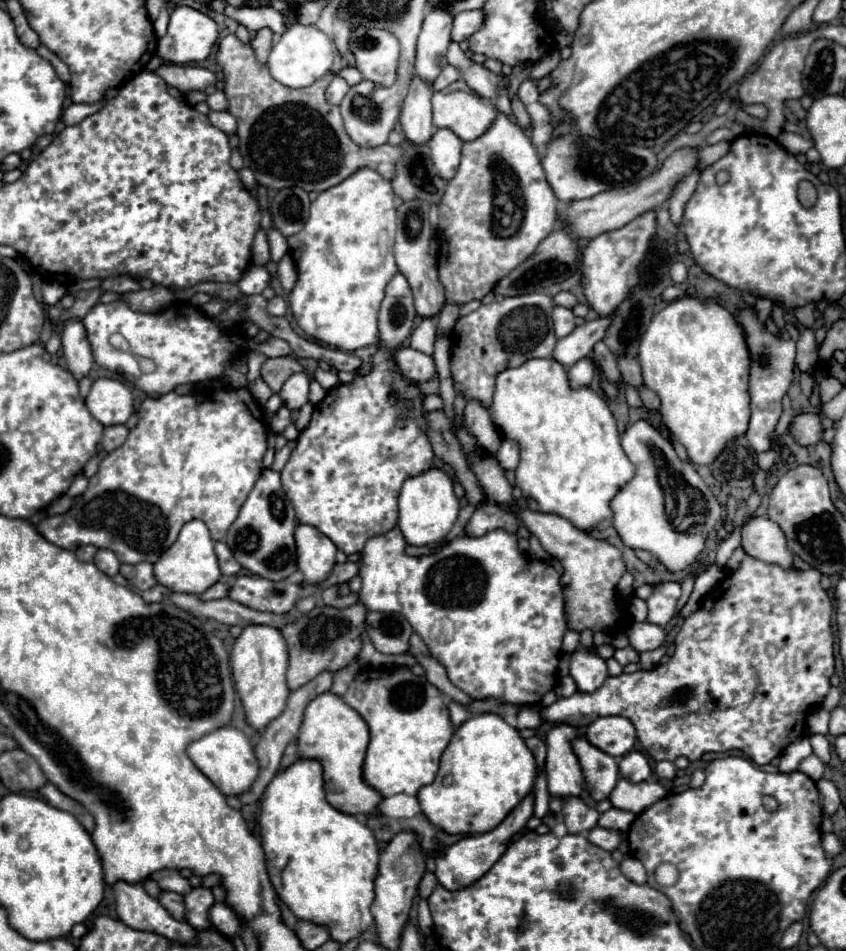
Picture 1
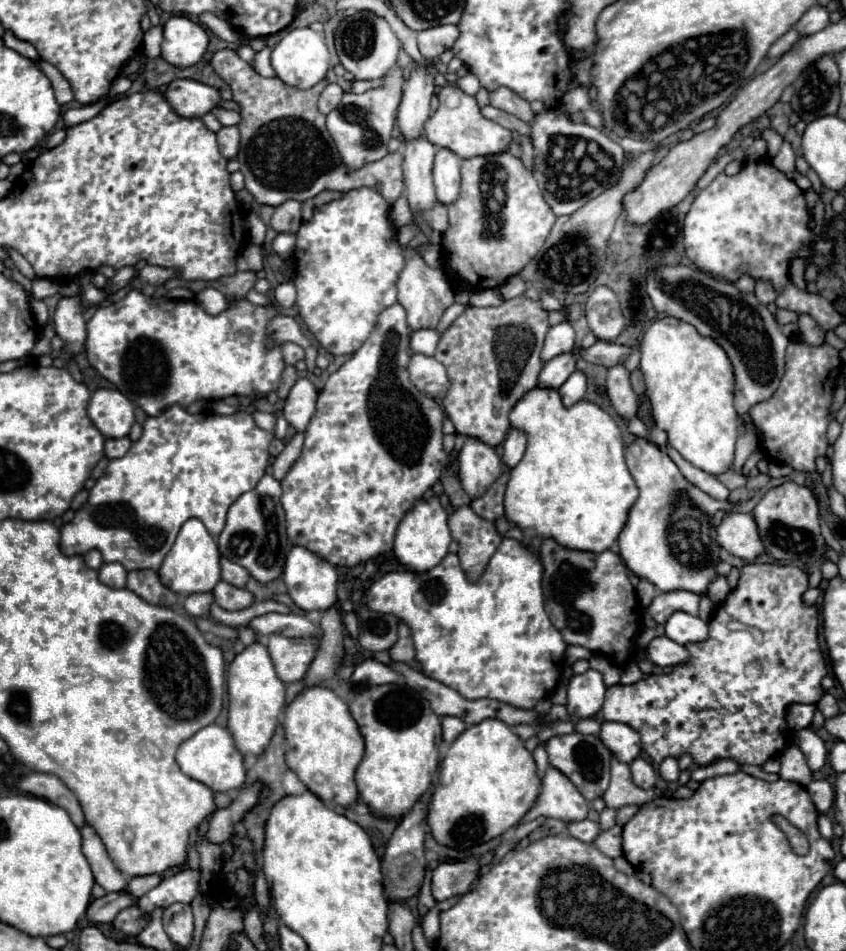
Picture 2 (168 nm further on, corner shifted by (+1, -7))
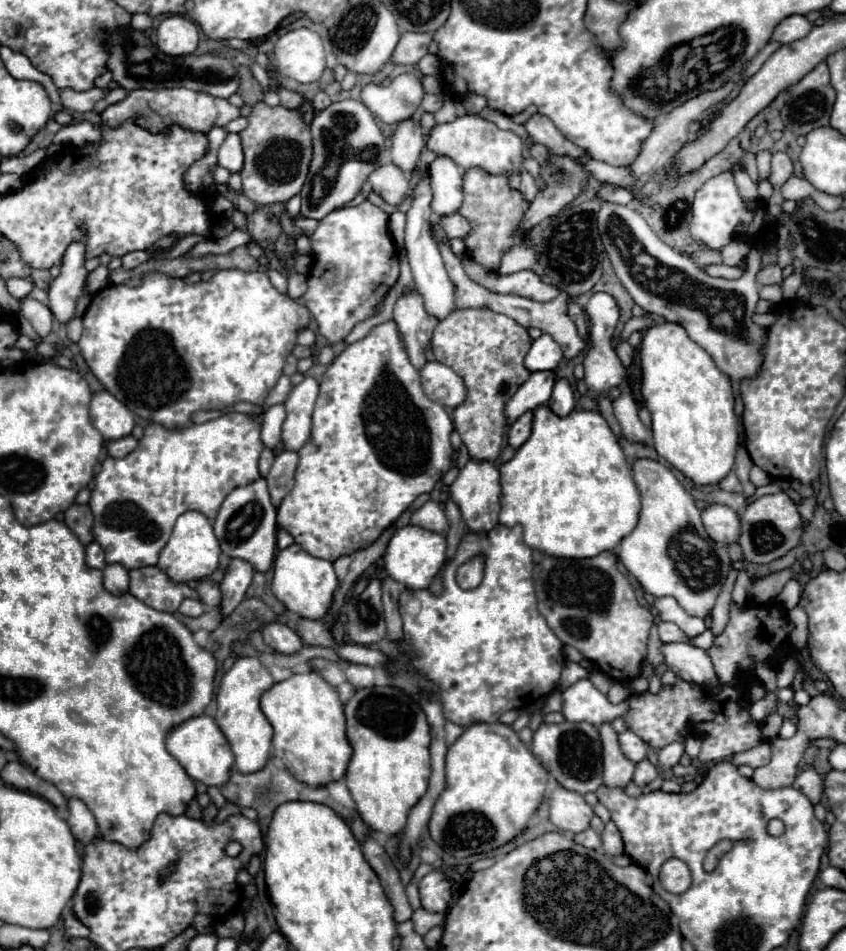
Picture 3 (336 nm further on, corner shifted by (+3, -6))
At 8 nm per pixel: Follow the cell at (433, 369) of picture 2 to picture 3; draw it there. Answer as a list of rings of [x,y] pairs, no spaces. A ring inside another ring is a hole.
[[[429,361],[421,371],[421,383],[423,383],[423,391],[429,399],[433,401],[441,401],[445,407],[459,407],[465,397],[467,397],[467,389],[463,379],[451,369],[445,367],[439,361]]]

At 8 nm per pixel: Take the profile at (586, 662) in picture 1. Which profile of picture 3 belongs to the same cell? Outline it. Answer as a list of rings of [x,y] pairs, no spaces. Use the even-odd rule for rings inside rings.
[[[581,679],[563,693],[563,717],[569,721],[587,721],[599,727],[605,721],[625,717],[629,703],[611,705],[603,693],[599,693],[589,679]]]

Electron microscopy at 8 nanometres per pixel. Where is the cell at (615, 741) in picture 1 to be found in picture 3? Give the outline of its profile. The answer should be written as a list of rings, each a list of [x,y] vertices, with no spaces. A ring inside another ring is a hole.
[[[625,731],[619,735],[619,743],[621,743],[621,751],[625,753],[625,757],[633,763],[639,763],[647,757],[647,751],[649,751],[649,745],[637,737],[633,731]]]

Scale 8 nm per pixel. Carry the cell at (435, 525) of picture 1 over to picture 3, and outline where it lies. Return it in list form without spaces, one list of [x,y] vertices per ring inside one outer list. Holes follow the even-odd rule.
[[[405,525],[401,527],[389,541],[387,551],[383,555],[385,561],[385,571],[389,573],[391,579],[403,583],[407,589],[427,589],[429,583],[433,581],[433,577],[439,573],[439,569],[445,563],[445,537],[433,531],[425,531],[421,527],[413,527],[413,525]]]

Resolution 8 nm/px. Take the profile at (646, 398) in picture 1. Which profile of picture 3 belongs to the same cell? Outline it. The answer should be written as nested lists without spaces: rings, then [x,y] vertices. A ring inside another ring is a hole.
[[[619,341],[617,347],[615,347],[615,351],[617,351],[619,359],[629,367],[631,361],[633,361],[633,347],[631,347],[631,343],[629,341]]]

